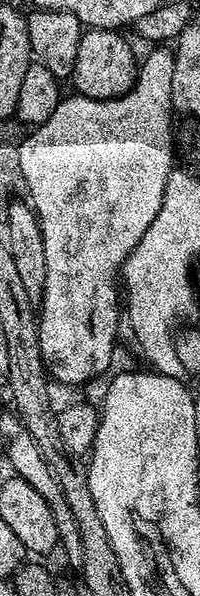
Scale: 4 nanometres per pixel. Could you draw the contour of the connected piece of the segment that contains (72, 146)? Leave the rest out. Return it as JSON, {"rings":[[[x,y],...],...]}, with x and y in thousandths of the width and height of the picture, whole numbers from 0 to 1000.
{"rings":[[[790,76],[730,101],[700,106],[690,129],[650,153],[575,166],[430,166],[375,158],[370,166],[315,164],[280,176],[280,190],[240,196],[185,216],[155,218],[115,232],[100,250],[100,284],[125,319],[150,319],[145,339],[205,374],[220,401],[225,436],[235,438],[235,477],[220,478],[200,503],[200,534],[190,557],[200,559],[200,586],[210,602],[230,607],[235,624],[270,629],[310,643],[410,643],[450,628],[490,629],[550,616],[550,601],[570,596],[570,574],[590,569],[590,535],[600,542],[600,450],[630,435],[700,411],[700,398],[780,371],[780,357],[800,357],[800,344],[820,337],[820,317],[840,310],[840,297],[875,285],[870,273],[870,200],[880,188],[860,169],[860,116],[870,114],[870,86],[845,77]]]}

